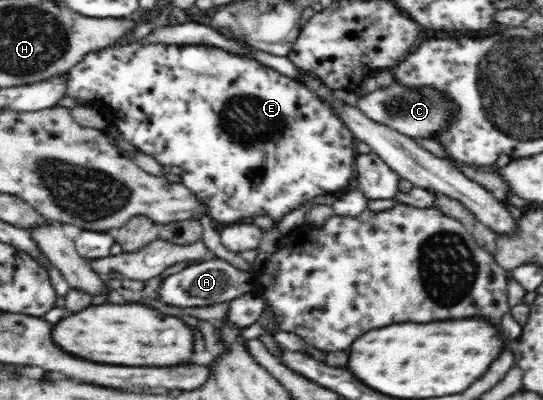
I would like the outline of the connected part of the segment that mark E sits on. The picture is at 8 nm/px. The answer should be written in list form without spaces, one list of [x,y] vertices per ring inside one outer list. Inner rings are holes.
[[[131,41],[127,45],[104,46],[100,50],[91,50],[84,54],[82,58],[71,69],[65,71],[67,77],[67,97],[77,99],[81,106],[93,107],[106,119],[109,129],[114,133],[121,134],[123,140],[140,149],[143,153],[154,157],[157,163],[163,167],[166,173],[173,173],[183,177],[181,185],[190,191],[207,206],[207,214],[214,220],[225,224],[241,222],[248,217],[269,215],[273,221],[280,222],[283,217],[298,209],[300,206],[317,197],[317,195],[331,195],[341,187],[345,187],[351,181],[351,171],[355,171],[356,146],[353,145],[353,133],[345,120],[341,117],[341,112],[336,107],[326,102],[326,99],[318,97],[318,93],[308,89],[302,82],[293,80],[277,71],[267,67],[251,57],[241,57],[233,55],[225,49],[206,45],[191,44],[161,44],[159,42]]]

